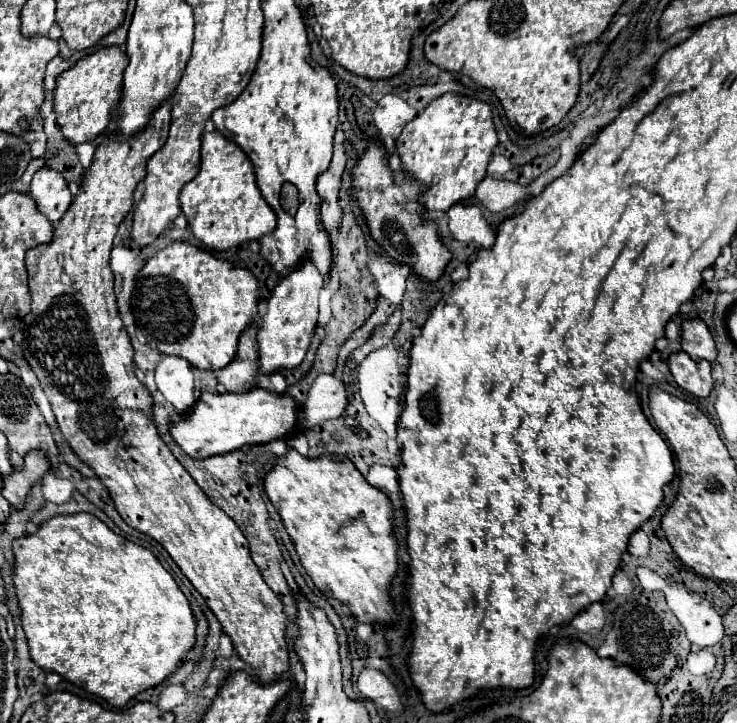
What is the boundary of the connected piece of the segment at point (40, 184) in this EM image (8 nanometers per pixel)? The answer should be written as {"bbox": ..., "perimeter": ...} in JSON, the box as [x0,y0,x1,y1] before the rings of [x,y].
{"bbox":[30,167,72,223],"perimeter":[[[48,167],[36,171],[30,185],[30,195],[36,199],[40,213],[44,213],[52,223],[56,223],[72,203],[68,183],[62,173]]]}

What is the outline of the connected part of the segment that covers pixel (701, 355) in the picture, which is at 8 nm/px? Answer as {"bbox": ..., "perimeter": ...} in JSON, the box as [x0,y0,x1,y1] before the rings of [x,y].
{"bbox":[680,319,716,361],"perimeter":[[[686,319],[680,327],[680,345],[694,361],[714,361],[716,359],[716,345],[714,339],[702,319]]]}

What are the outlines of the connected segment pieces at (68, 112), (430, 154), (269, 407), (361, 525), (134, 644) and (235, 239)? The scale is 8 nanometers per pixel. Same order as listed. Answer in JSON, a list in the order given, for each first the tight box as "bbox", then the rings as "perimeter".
[{"bbox":[54,47,128,143],"perimeter":[[[104,47],[82,57],[76,65],[58,75],[54,89],[54,113],[60,131],[70,143],[96,141],[104,127],[108,127],[122,97],[122,73],[126,65],[128,57],[122,47]]]},{"bbox":[396,93,498,211],"perimeter":[[[456,93],[434,99],[396,139],[402,167],[420,183],[428,185],[428,191],[424,193],[428,211],[448,211],[454,203],[468,199],[484,179],[496,145],[498,135],[490,107],[478,99]]]},{"bbox":[170,387,298,459],"perimeter":[[[254,387],[244,393],[202,393],[192,411],[178,423],[172,423],[170,433],[174,441],[194,459],[224,455],[244,445],[264,445],[276,439],[286,439],[298,425],[298,403],[288,393],[272,393]]]},{"bbox":[264,449,398,623],"perimeter":[[[288,449],[288,453],[282,455],[272,471],[266,475],[264,493],[280,513],[306,573],[326,597],[348,603],[352,615],[360,623],[390,623],[392,619],[396,619],[388,595],[390,581],[398,569],[398,543],[390,521],[392,503],[384,493],[368,485],[368,481],[350,459],[338,455],[320,455],[316,459],[308,459],[294,449]]]},{"bbox":[12,513,196,707],"perimeter":[[[90,513],[56,515],[44,521],[34,535],[14,539],[12,551],[12,581],[32,661],[102,697],[112,707],[124,707],[136,693],[162,683],[182,665],[182,655],[194,647],[196,621],[172,575],[148,549],[116,535],[98,517]]]},{"bbox":[180,131,276,251],"perimeter":[[[218,131],[202,135],[200,171],[182,187],[180,207],[194,237],[214,251],[228,251],[244,241],[260,239],[276,227],[276,215],[260,195],[250,159]]]}]

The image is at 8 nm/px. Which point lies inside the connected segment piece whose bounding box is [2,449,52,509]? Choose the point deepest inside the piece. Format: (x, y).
(15, 487)

